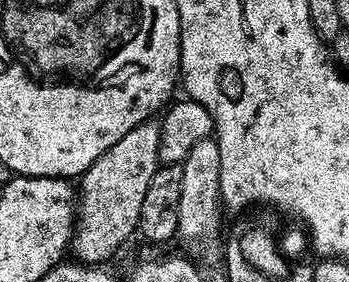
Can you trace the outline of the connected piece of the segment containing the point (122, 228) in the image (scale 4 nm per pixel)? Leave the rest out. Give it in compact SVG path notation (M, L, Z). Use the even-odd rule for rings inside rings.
M155 122L138 124L121 142L113 142L93 166L89 166L83 173L77 184L77 219L75 221L75 231L71 237L69 245L70 251L75 252L74 259L81 264L93 264L96 266L106 265L107 259L126 242L132 235L136 235L139 226L139 215L141 214L141 201L145 199L145 189L149 187L149 182L153 174L161 166L159 151L161 150L161 130L160 125Z

